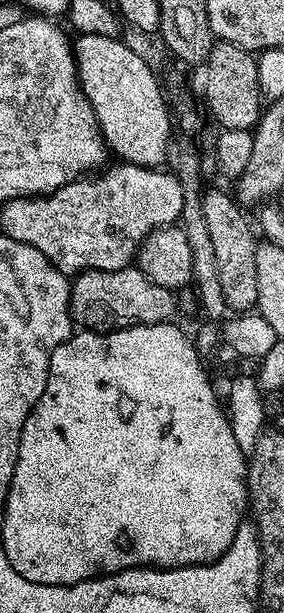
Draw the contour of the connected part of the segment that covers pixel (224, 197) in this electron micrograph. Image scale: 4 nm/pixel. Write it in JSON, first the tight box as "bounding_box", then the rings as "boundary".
{"bounding_box":[202,189,259,313],"boundary":[[[210,189],[203,190],[202,192],[202,205],[203,205],[203,215],[204,215],[204,222],[206,225],[208,225],[208,234],[210,237],[212,237],[212,244],[213,244],[213,252],[216,253],[216,264],[217,268],[219,270],[220,275],[220,286],[223,289],[223,297],[224,301],[227,302],[227,305],[229,307],[229,310],[234,313],[250,313],[255,310],[258,306],[258,294],[256,293],[256,249],[259,245],[259,240],[257,238],[254,239],[254,231],[255,228],[252,226],[250,228],[250,223],[248,220],[246,220],[246,215],[243,210],[243,208],[240,206],[237,198],[233,194],[230,195],[226,191],[210,191]]]}

